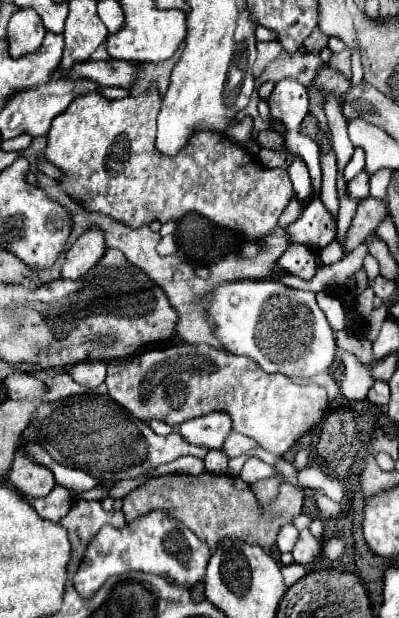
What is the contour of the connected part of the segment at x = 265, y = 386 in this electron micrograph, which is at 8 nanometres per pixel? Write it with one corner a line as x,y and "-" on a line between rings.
171,344
167,348
145,350
131,358
115,362
111,360
107,362
105,384
109,396
139,420
157,418
167,422
169,426
179,426
185,420
197,418
205,412
225,410
231,414
233,428
239,434
253,438
261,448
269,450
275,456
283,456
303,434
315,428
323,420
329,406
325,388
315,384
299,386
283,374
269,374
261,370
251,358
227,354
225,350
211,348
209,344

